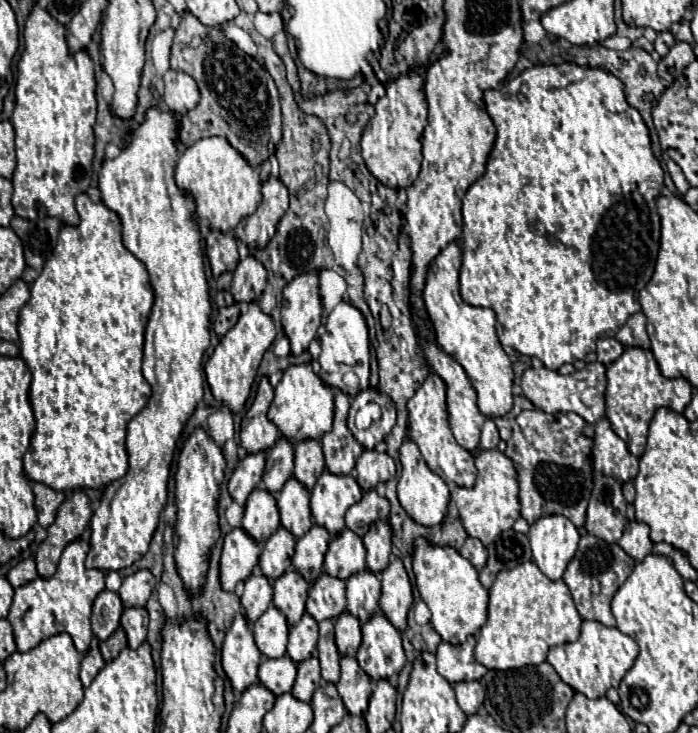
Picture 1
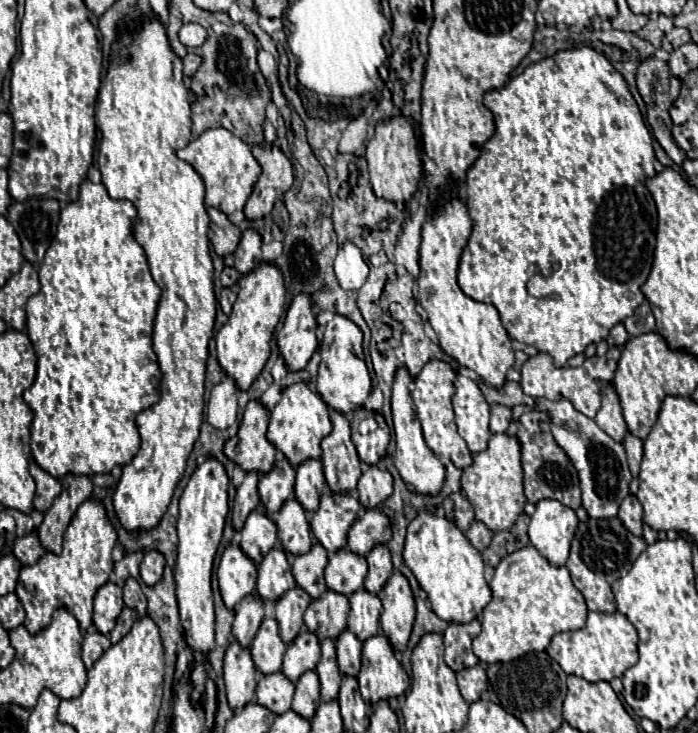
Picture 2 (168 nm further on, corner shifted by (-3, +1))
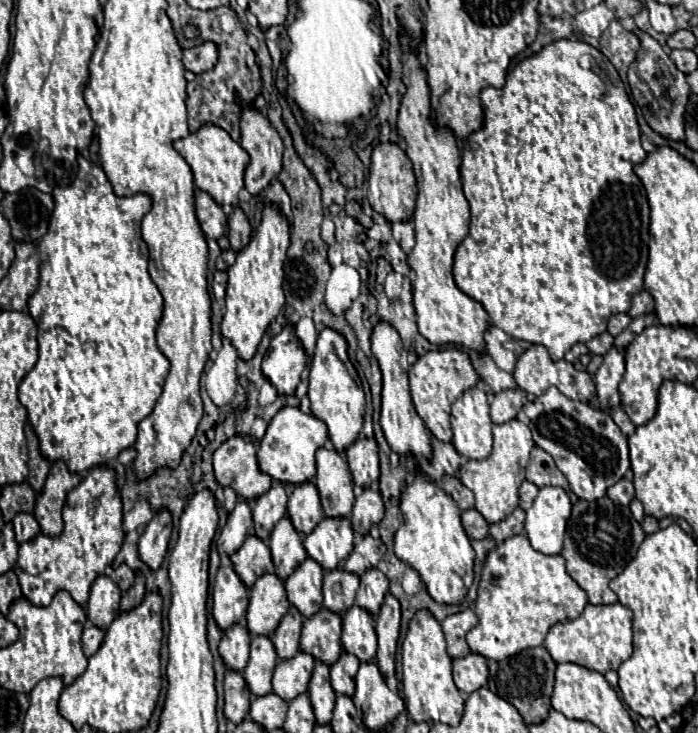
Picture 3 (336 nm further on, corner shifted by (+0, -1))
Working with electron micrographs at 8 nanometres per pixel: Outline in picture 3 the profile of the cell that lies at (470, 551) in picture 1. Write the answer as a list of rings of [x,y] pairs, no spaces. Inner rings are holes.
[[[476,509],[462,511],[462,525],[470,539],[484,539],[488,535],[488,523]]]

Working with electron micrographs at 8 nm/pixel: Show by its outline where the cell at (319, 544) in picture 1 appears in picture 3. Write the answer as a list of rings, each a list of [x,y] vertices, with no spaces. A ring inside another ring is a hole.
[[[306,559],[286,581],[286,595],[304,617],[312,617],[322,609],[322,567]]]

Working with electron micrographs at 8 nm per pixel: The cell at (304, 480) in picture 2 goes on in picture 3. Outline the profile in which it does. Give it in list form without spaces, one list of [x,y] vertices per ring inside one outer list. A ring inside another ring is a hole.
[[[308,481],[292,489],[288,499],[288,517],[300,535],[310,533],[310,529],[314,529],[318,521],[322,521],[324,513],[322,513],[318,489],[314,487],[314,483]]]

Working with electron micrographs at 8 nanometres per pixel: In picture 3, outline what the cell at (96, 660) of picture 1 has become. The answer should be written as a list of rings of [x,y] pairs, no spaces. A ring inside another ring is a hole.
[[[86,627],[84,629],[84,635],[82,635],[82,647],[84,647],[84,655],[86,657],[92,657],[98,647],[102,645],[102,639],[104,639],[104,631],[98,629],[98,627]]]

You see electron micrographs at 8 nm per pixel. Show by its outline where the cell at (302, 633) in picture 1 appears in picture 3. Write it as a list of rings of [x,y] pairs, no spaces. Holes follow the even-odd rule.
[[[298,653],[296,657],[286,661],[280,659],[272,677],[274,693],[284,701],[292,701],[294,697],[306,693],[312,669],[314,669],[314,659],[306,653]]]

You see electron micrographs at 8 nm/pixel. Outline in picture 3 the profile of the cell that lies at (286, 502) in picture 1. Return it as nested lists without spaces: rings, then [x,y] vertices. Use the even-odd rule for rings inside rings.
[[[284,517],[278,521],[270,535],[270,553],[274,561],[274,573],[286,579],[294,569],[308,557],[302,545],[302,535],[292,527],[290,519]]]

